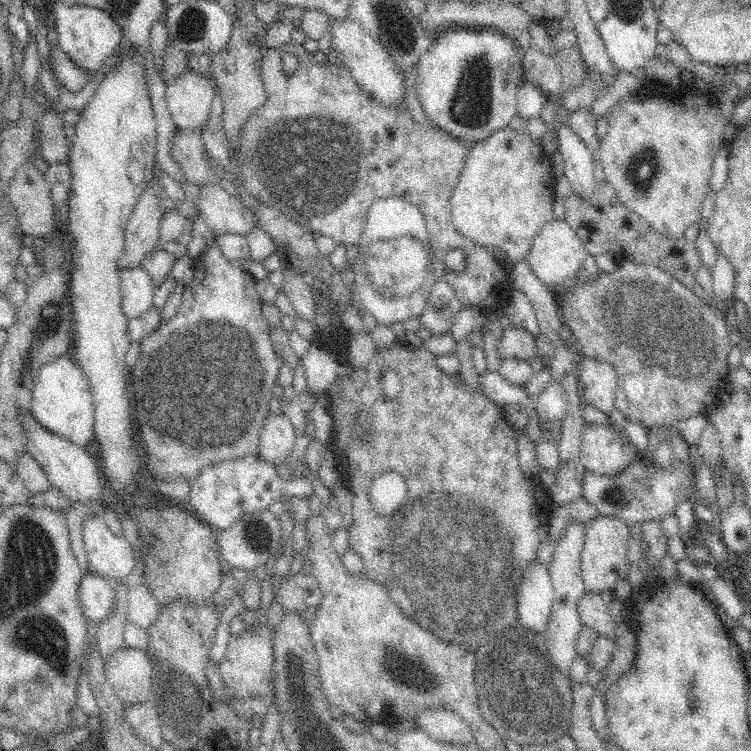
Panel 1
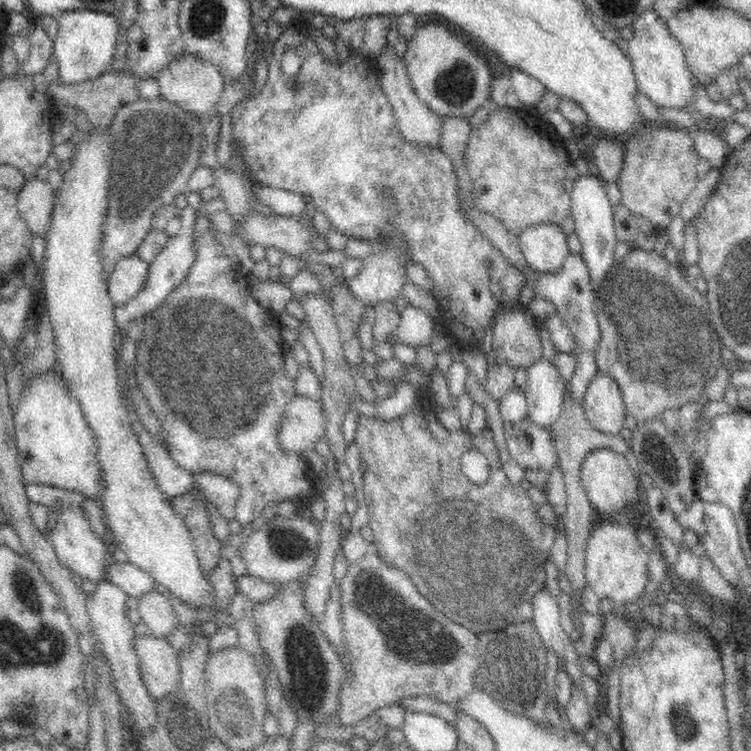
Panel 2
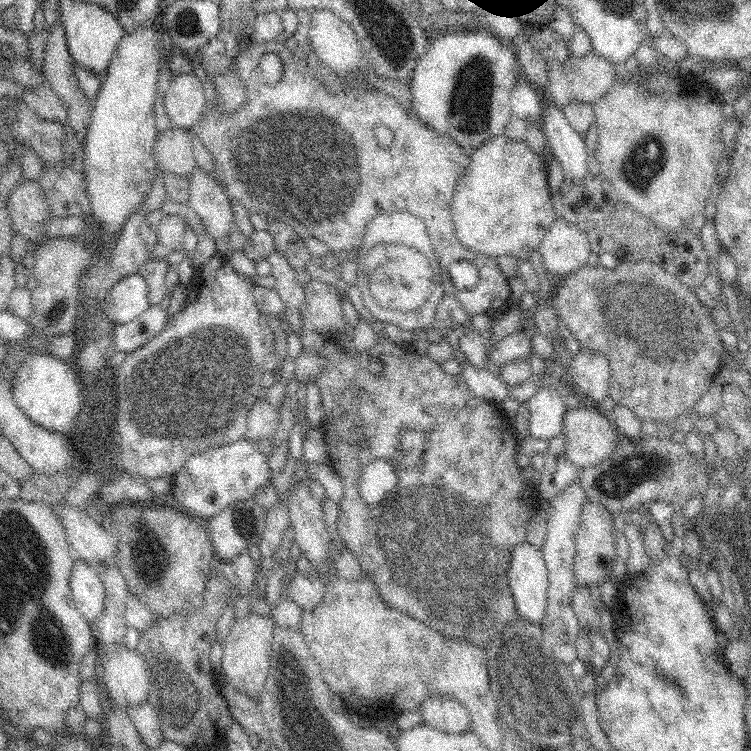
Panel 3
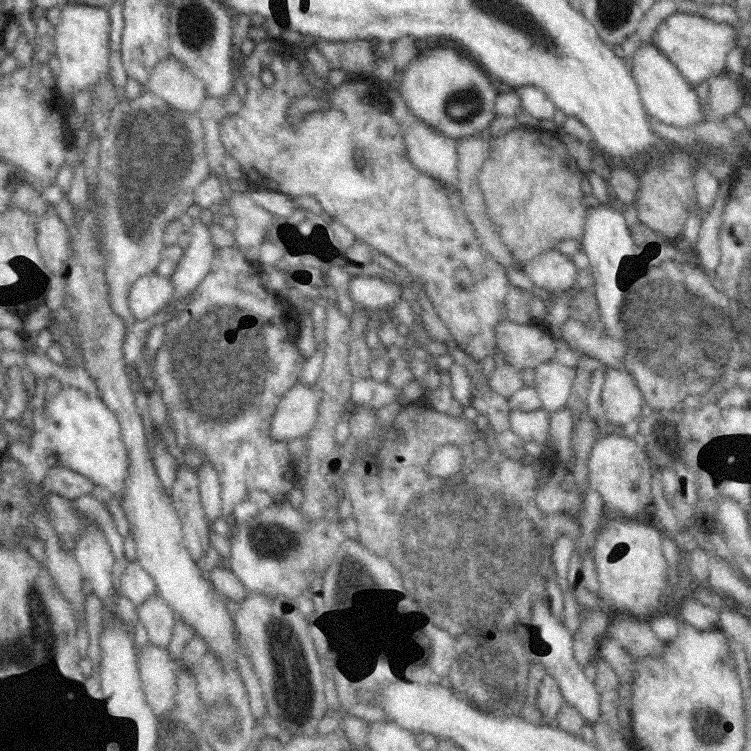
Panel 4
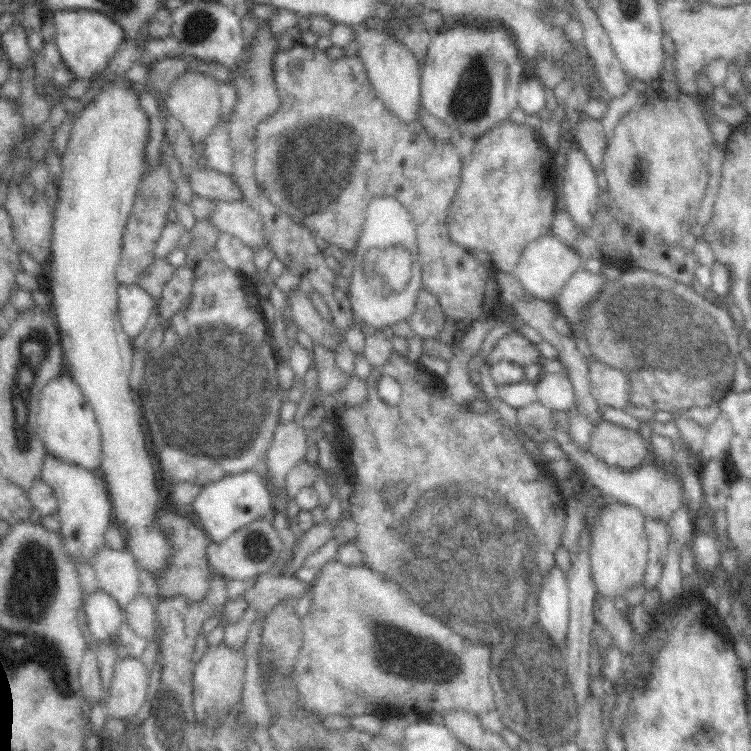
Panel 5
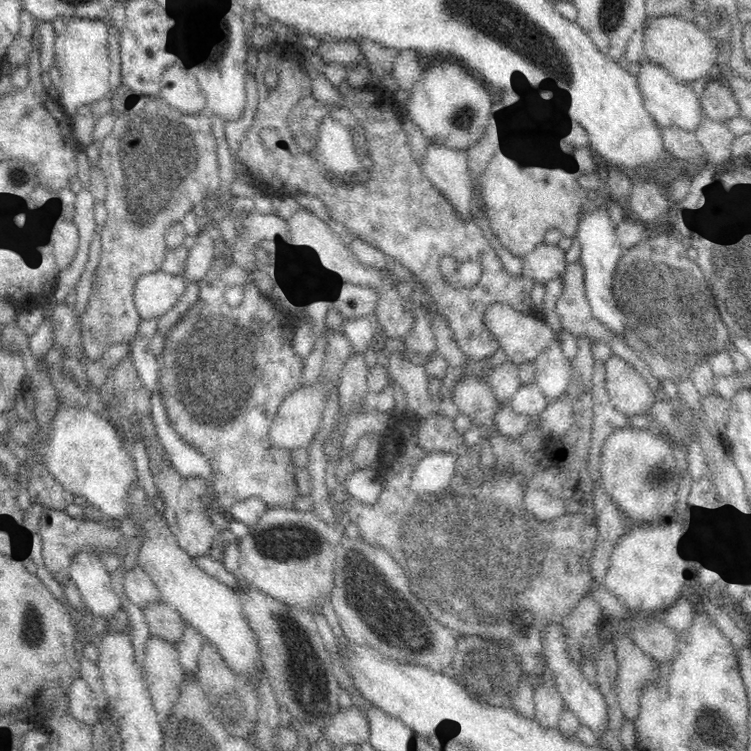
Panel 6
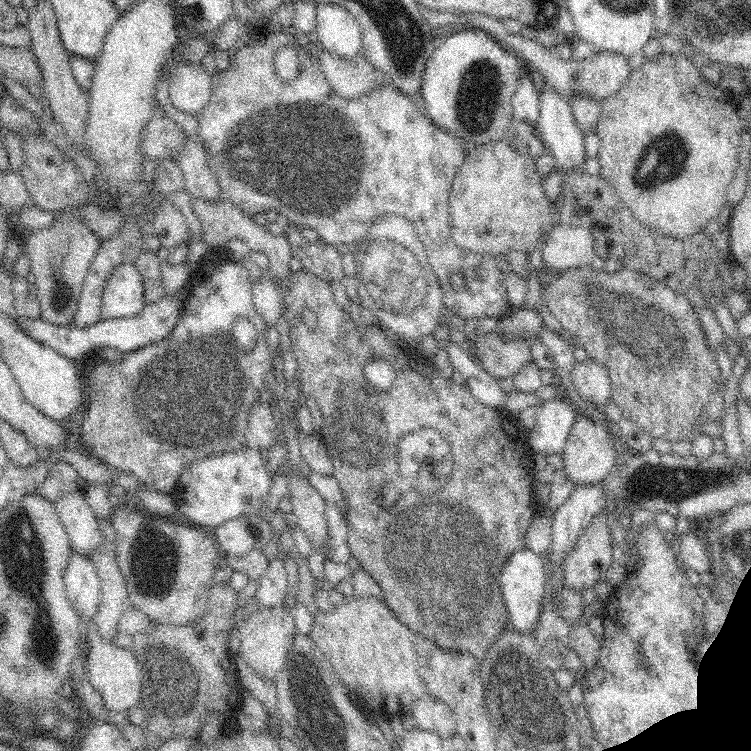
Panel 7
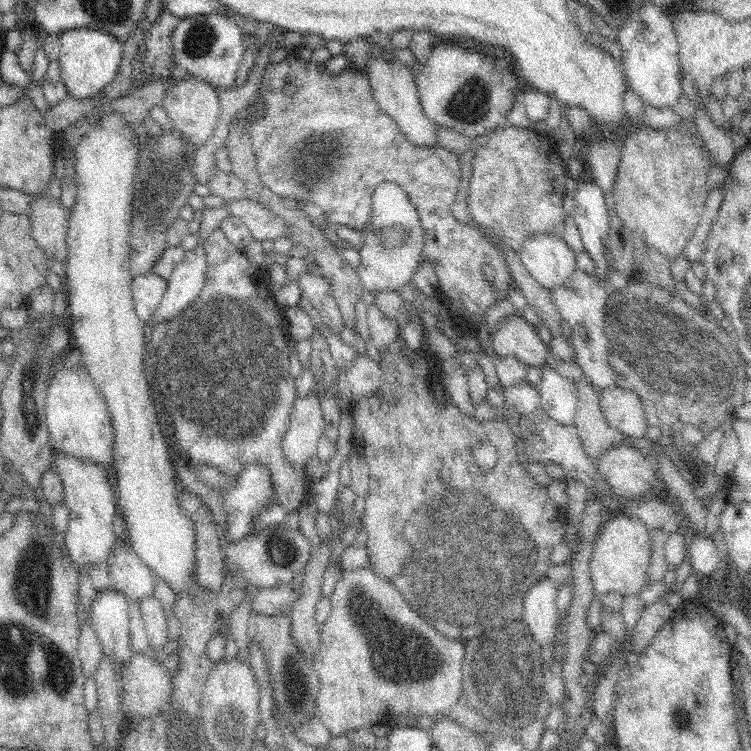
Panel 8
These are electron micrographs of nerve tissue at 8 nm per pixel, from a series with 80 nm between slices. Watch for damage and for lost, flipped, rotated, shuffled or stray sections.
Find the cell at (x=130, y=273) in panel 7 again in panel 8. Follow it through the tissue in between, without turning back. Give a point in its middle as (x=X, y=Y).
(x=148, y=290)

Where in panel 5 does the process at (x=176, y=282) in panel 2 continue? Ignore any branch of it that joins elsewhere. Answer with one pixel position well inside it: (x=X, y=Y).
(x=176, y=295)

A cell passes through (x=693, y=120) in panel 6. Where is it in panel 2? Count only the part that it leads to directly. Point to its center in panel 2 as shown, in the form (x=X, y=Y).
(x=662, y=73)

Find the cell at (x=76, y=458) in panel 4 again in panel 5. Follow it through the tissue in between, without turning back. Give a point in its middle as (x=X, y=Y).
(x=69, y=429)

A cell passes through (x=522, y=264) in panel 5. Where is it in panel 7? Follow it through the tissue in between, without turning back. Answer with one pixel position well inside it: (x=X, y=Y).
(x=572, y=249)

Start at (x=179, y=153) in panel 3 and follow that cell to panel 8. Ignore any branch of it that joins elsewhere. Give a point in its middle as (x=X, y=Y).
(x=224, y=184)

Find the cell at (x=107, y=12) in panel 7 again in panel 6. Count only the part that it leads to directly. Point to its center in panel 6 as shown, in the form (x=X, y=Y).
(x=83, y=51)

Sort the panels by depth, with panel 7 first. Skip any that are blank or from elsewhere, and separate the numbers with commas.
7, 3, 1, 5, 8, 2, 4, 6

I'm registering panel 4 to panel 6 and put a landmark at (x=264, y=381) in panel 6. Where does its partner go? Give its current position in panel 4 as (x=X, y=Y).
(x=272, y=370)

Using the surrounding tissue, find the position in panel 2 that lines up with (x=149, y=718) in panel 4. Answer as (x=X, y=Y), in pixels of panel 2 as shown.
(x=155, y=705)

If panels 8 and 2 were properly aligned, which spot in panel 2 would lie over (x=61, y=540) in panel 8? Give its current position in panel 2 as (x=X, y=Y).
(x=44, y=549)

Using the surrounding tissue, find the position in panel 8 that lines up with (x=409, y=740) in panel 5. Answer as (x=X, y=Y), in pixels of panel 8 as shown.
(x=399, y=748)

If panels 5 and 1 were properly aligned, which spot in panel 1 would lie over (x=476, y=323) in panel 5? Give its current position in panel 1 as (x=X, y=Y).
(x=486, y=315)

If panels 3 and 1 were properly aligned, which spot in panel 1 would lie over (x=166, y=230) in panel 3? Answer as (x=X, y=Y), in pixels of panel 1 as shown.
(x=165, y=224)

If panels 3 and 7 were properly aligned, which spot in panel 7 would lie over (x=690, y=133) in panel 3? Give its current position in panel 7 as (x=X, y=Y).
(x=703, y=139)

